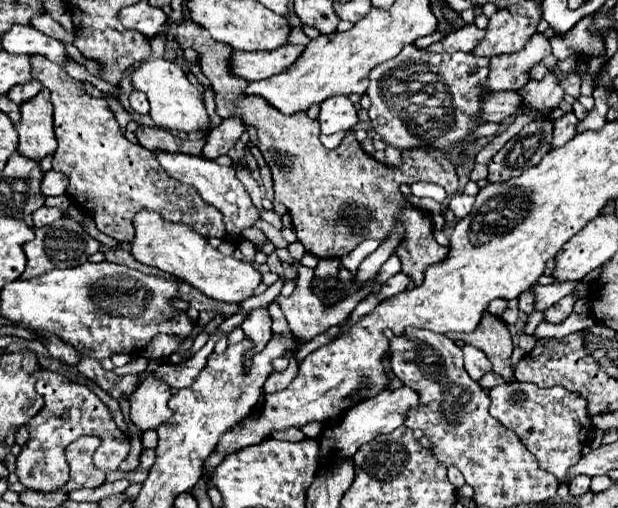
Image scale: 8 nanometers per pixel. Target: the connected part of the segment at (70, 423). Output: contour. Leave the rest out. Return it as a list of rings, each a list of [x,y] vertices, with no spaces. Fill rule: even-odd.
[[[43,369],[35,373],[37,393],[45,399],[45,407],[33,421],[29,421],[29,441],[17,457],[17,477],[19,481],[33,491],[57,491],[63,483],[69,481],[69,465],[65,459],[65,447],[81,435],[101,437],[101,445],[93,453],[93,463],[97,469],[111,473],[117,471],[121,461],[129,455],[129,437],[117,429],[111,419],[105,403],[85,385],[75,383],[61,373]]]

